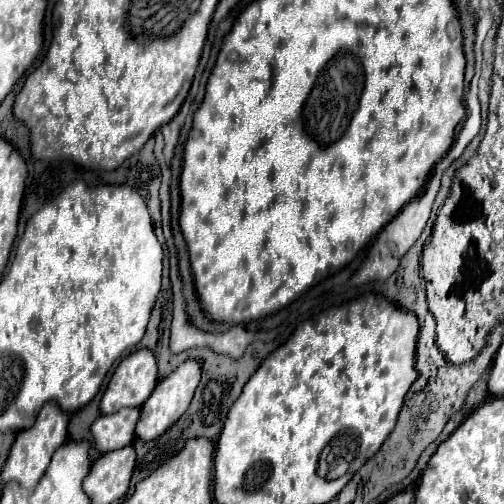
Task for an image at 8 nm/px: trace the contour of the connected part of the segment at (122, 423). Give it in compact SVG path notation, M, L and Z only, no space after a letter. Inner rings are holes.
M120 409L112 415L100 415L92 425L90 433L100 453L122 449L134 441L134 427L140 417L140 409Z

